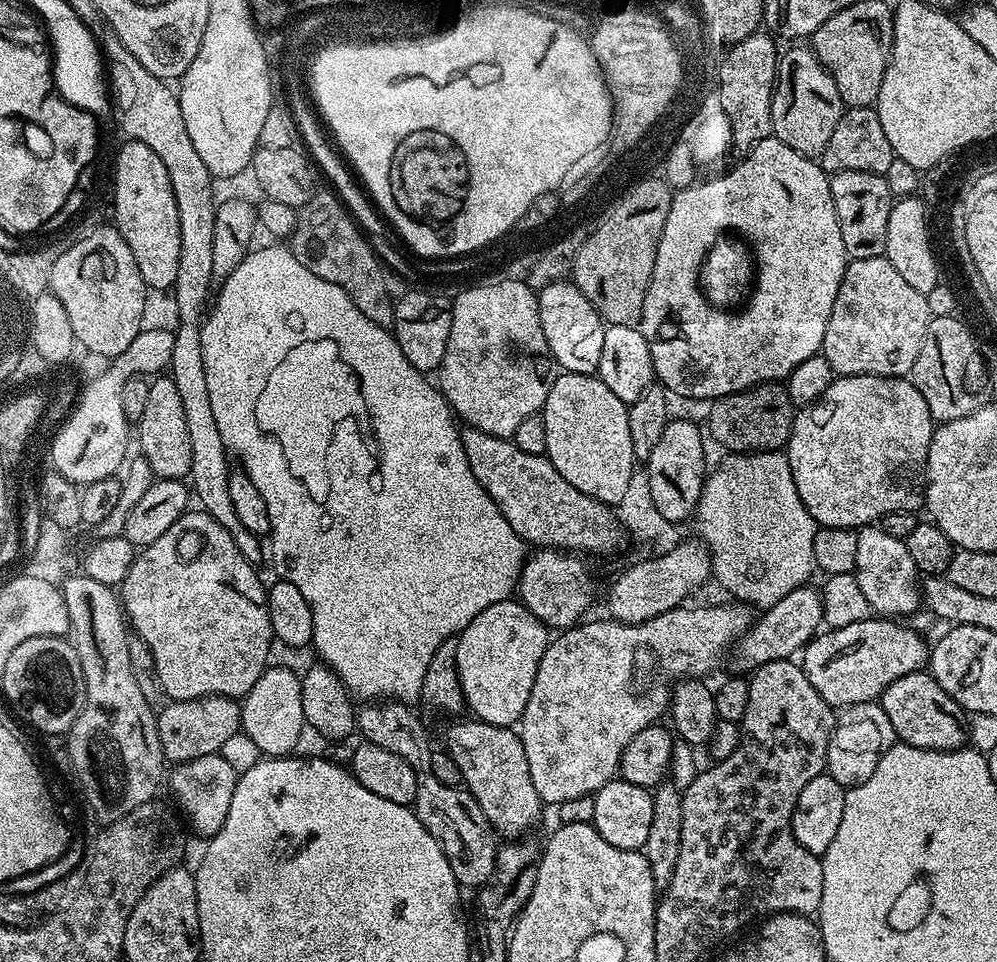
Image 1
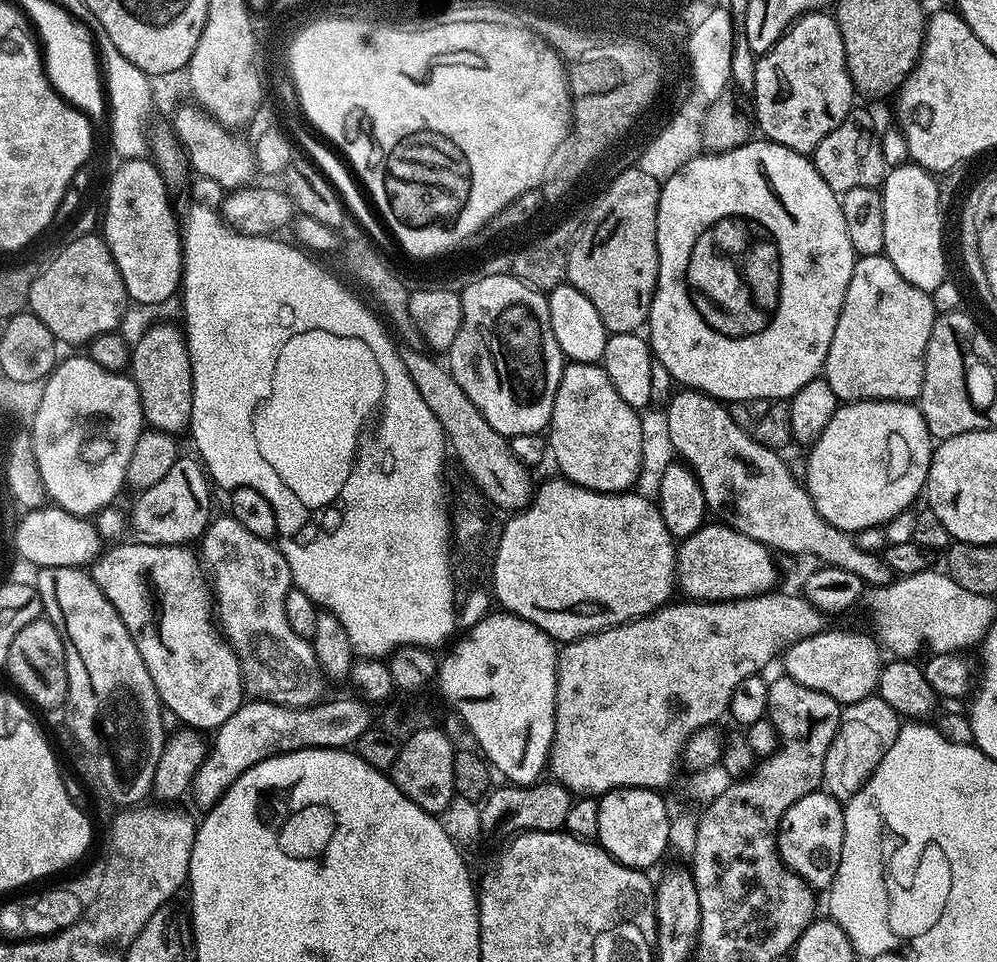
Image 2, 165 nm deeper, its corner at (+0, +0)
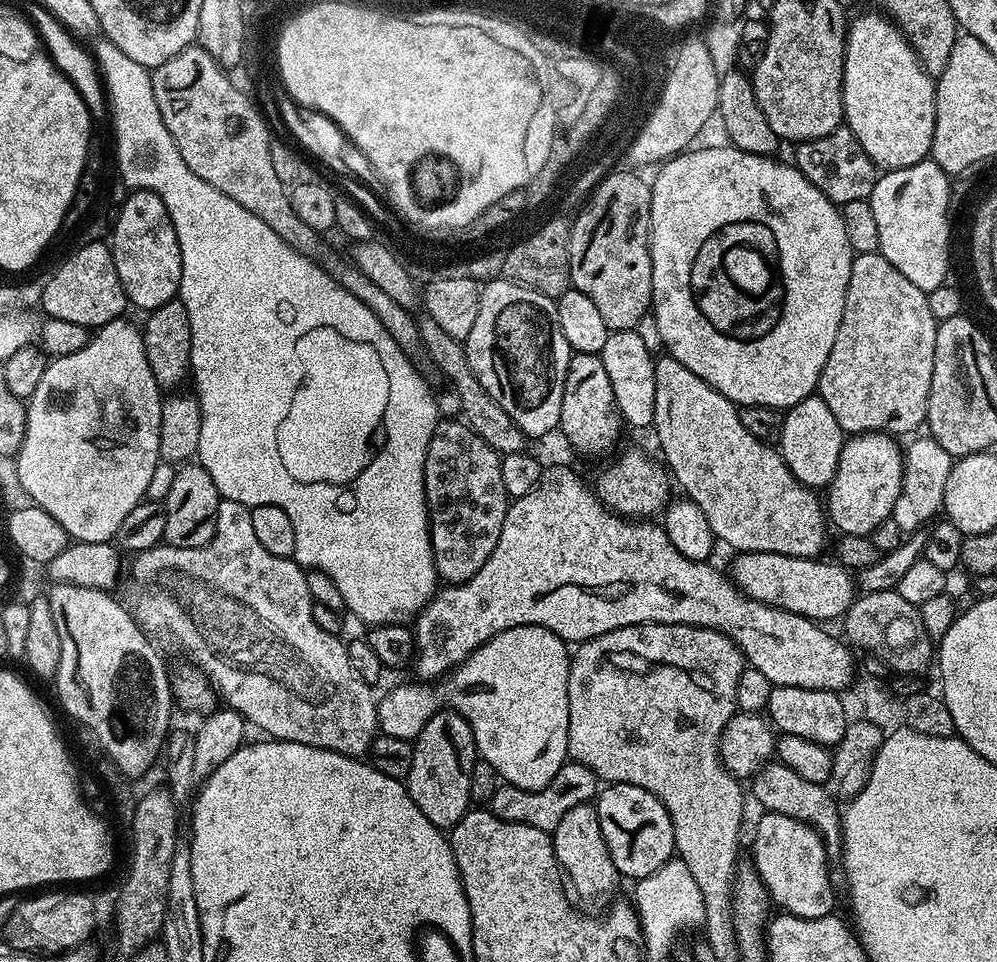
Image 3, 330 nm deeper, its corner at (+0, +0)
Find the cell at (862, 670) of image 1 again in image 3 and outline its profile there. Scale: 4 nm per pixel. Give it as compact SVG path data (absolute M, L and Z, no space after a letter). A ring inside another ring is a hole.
M556 464L553 468L545 467L540 473L540 481L522 498L512 500L508 506L506 522L502 522L502 534L498 534L498 546L494 546L494 554L486 558L482 570L474 574L465 584L453 584L444 586L433 595L432 599L424 605L419 616L414 620L414 635L416 638L416 655L414 657L414 669L421 681L436 682L447 677L456 665L470 655L474 650L478 650L490 638L494 638L502 630L510 630L514 626L542 626L554 634L558 634L566 642L583 642L590 638L598 638L610 630L625 628L631 624L689 624L699 628L718 628L732 639L739 646L740 652L744 655L745 661L761 674L766 674L770 682L777 688L782 686L798 686L799 688L809 688L810 690L826 690L827 692L839 693L853 683L852 676L852 656L849 645L843 639L835 640L828 632L823 632L821 625L814 620L807 620L804 616L799 616L793 612L787 612L781 608L775 608L769 604L760 604L757 600L751 600L745 596L735 583L727 575L724 576L716 568L711 568L711 563L702 560L691 560L682 558L678 550L670 542L670 538L664 533L663 527L656 522L645 522L640 518L625 518L617 516L615 512L608 511L603 502L596 497L595 491L584 484L576 477L576 472L572 468L567 468L564 464Z

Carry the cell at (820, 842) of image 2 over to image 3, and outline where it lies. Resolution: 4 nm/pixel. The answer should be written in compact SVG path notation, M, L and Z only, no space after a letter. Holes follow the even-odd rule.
M765 811L752 836L750 863L766 886L768 899L777 909L798 918L822 918L833 915L836 892L828 873L828 849L812 825L803 824L786 814Z

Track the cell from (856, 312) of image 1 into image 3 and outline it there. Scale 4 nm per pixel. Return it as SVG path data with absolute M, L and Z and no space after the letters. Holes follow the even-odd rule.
M879 251L853 255L842 326L838 326L834 347L830 350L830 358L826 358L818 385L818 394L826 406L830 406L834 418L838 418L838 426L842 426L846 434L883 432L893 438L901 438L927 421L938 323L930 314L927 298L928 293L918 290L910 278L898 274L898 270L894 270Z

